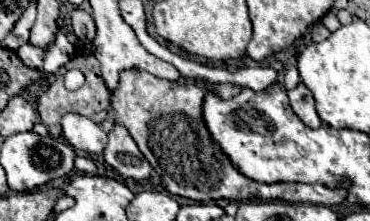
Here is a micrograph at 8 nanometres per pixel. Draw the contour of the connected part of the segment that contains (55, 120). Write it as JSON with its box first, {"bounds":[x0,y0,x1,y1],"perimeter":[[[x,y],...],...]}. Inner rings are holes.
{"bounds":[38,54,110,138],"perimeter":[[[88,54],[88,56],[74,56],[72,60],[68,60],[60,72],[56,74],[56,82],[46,90],[46,94],[40,96],[38,100],[38,114],[42,118],[42,122],[48,126],[48,132],[54,136],[54,138],[60,138],[62,136],[62,126],[60,126],[60,120],[64,114],[68,112],[76,112],[76,114],[82,114],[86,118],[90,118],[92,122],[96,124],[102,124],[108,116],[108,106],[110,106],[110,92],[106,90],[106,84],[100,76],[100,62],[96,60],[94,54]],[[70,68],[78,68],[84,76],[86,76],[86,82],[82,88],[78,88],[76,92],[68,92],[64,88],[64,72],[70,70]]]}

